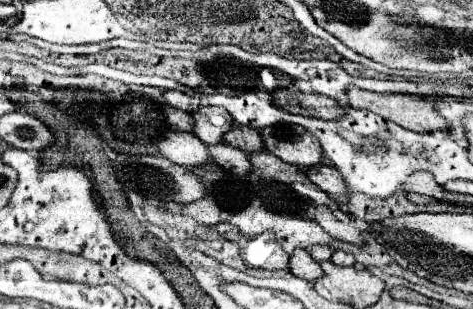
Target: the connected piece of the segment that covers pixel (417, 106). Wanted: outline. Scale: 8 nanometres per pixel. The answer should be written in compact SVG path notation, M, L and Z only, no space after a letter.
M347 87L347 105L353 109L365 109L395 121L397 125L429 133L435 129L447 129L447 121L433 109L433 99L401 93L373 93L359 87Z

